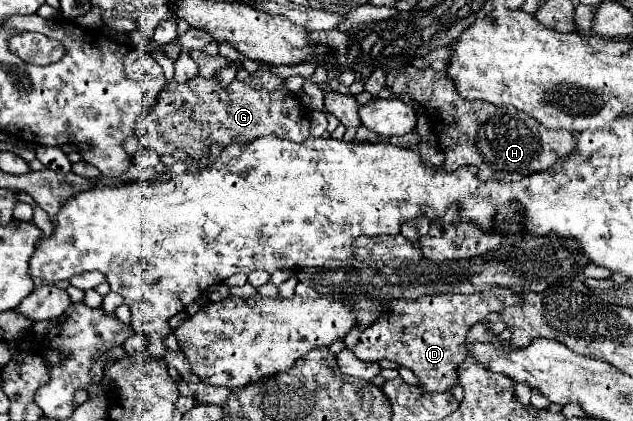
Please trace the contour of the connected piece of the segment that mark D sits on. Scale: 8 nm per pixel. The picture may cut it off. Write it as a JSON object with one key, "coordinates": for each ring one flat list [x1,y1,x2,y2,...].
{"coordinates":[[491,288,489,292,461,296,423,296,419,300,391,300,389,312,383,314,375,324,365,330,351,330,345,336,347,348,365,362,393,360,403,368,409,368,419,380,421,386,429,392,447,392,457,380,457,368,467,358,465,354,465,336,477,322,487,322,491,312,499,312,507,306,519,302,519,296,509,288]]}

